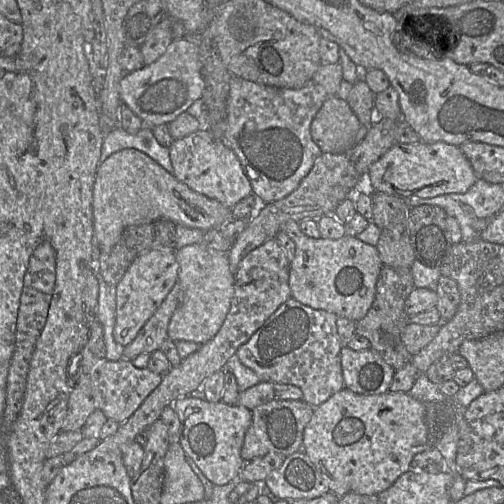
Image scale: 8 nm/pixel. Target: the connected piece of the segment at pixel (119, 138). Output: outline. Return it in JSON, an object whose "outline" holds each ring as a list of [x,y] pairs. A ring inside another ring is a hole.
{"outline":[[[124,103],[120,106],[119,126],[104,137],[99,165],[122,149],[139,150],[173,174],[169,148],[158,143],[151,128],[142,129],[142,120]]]}

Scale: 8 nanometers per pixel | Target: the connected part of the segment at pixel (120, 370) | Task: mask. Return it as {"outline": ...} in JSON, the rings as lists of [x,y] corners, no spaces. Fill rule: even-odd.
{"outline":[[[103,360],[92,369],[92,398],[95,408],[101,410],[107,419],[121,424],[127,421],[141,406],[144,400],[161,383],[163,374],[157,374],[147,368],[137,368],[132,360]]]}

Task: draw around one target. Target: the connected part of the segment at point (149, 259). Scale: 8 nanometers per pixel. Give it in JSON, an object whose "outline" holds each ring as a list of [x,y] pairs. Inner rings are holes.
{"outline":[[[176,249],[150,250],[139,255],[116,286],[116,321],[114,340],[125,347],[130,344],[167,297],[178,281]]]}

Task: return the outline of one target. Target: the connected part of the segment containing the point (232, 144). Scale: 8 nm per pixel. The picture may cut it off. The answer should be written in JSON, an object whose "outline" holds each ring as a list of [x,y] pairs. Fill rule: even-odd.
{"outline":[[[231,77],[227,99],[226,131],[222,143],[230,148],[239,159],[250,181],[252,195],[259,196],[265,203],[280,200],[293,192],[309,173],[314,161],[322,153],[312,139],[310,126],[327,97],[324,87],[313,80],[302,88],[290,89],[266,86]]]}

